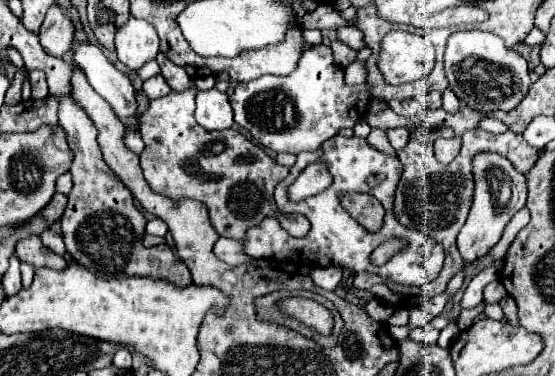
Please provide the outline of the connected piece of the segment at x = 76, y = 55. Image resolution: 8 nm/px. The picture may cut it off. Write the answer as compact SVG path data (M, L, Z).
M73 41L73 63L85 73L89 85L113 107L115 115L119 115L119 119L123 119L123 123L127 125L127 135L125 135L125 143L131 151L141 153L145 149L145 143L141 139L141 135L135 131L137 119L135 119L135 89L129 81L127 75L123 75L121 71L115 69L115 65L111 65L111 61L105 57L105 53L101 51L101 47L93 41Z

